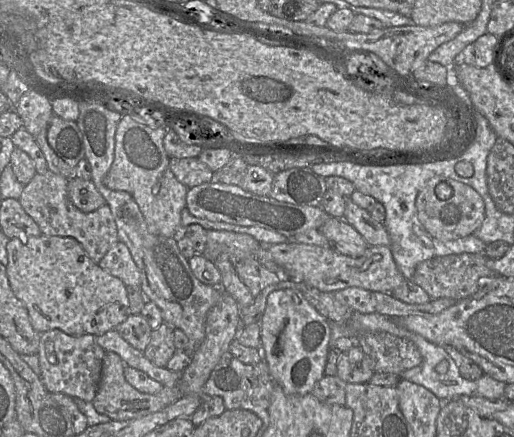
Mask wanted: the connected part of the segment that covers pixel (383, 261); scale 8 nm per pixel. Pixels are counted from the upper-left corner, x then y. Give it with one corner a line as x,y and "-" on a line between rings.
293,240
269,245
268,250
274,262
290,280
305,283
322,292
335,293
347,287
360,287
371,292
391,293
408,281
398,269
390,247
384,245
369,245
365,253
358,258
343,255
331,246
322,247

